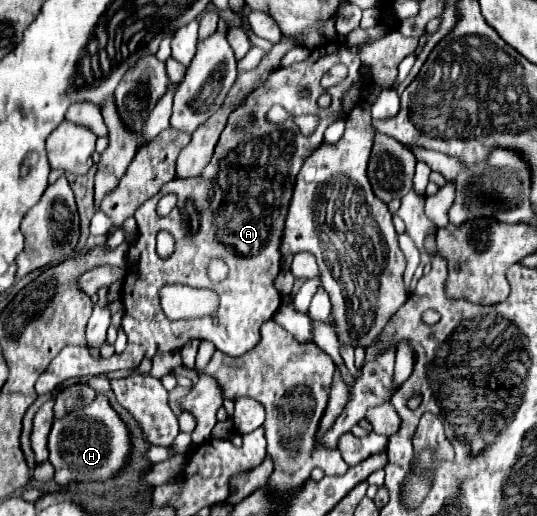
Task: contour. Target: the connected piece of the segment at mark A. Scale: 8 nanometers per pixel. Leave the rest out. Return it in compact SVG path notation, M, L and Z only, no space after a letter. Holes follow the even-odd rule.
M326 42L320 44L316 50L316 56L308 56L304 62L296 62L288 68L280 68L274 70L272 76L266 80L266 86L256 88L254 92L250 92L244 102L230 114L228 124L216 144L214 156L208 162L208 166L204 168L204 172L196 178L174 178L172 182L164 184L164 188L160 190L158 196L152 196L150 200L146 200L134 214L136 222L138 222L138 240L136 244L130 246L128 252L128 272L124 278L124 286L122 286L122 304L124 304L124 318L122 318L122 330L128 336L128 346L122 354L114 354L112 358L94 358L90 355L87 347L68 345L60 350L60 354L52 360L52 364L40 374L38 382L36 382L36 392L38 394L50 394L60 382L68 380L68 378L82 378L82 376L100 376L106 372L114 372L114 370L122 370L122 368L136 368L142 358L152 358L156 352L176 352L180 350L188 340L210 340L216 344L218 350L230 354L230 356L242 356L246 354L250 348L254 348L260 340L260 326L264 320L272 318L274 312L280 308L280 292L274 286L276 276L280 274L280 266L282 266L282 252L280 252L280 236L284 234L284 220L288 216L288 204L292 200L292 184L296 182L296 176L304 164L304 160L322 144L324 140L324 130L328 128L330 122L334 122L334 118L338 116L338 112L342 114L342 96L346 92L346 88L356 82L364 94L366 84L362 86L362 76L360 76L360 56L358 56L358 46L338 46L338 42ZM338 62L344 62L348 66L348 76L344 82L340 82L338 86L330 88L332 90L332 104L330 108L318 108L316 100L318 96L324 92L324 88L320 86L320 78ZM300 88L310 88L310 98L296 98L296 90ZM280 104L286 110L290 110L292 118L300 116L300 114L312 114L318 118L318 126L310 136L304 136L300 132L300 128L294 124L294 120L286 120L286 126L280 124L272 124L266 120L266 112L274 106ZM246 112L256 112L256 122L250 126L250 130L244 132L234 132L234 124L240 116L244 116ZM174 192L178 196L178 204L176 208L166 216L160 218L156 214L156 202ZM160 230L166 230L174 236L176 240L176 250L170 258L160 258L156 252L156 234ZM218 258L224 260L230 268L228 276L222 282L210 282L208 278L208 266L210 262ZM170 284L188 284L194 288L212 288L220 294L220 308L218 308L218 322L214 324L210 318L196 318L196 320L168 320L162 306L160 306L160 288L170 286Z

